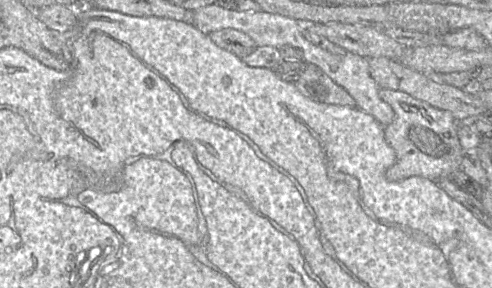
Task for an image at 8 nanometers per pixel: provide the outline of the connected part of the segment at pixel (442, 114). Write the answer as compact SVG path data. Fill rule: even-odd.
M380 89L379 97L388 103L395 113L393 121L384 127L385 139L396 153L396 162L385 173L388 181L398 182L411 176L421 176L437 182L440 178L450 177L460 170L463 155L458 138L459 122L451 112L435 108L402 91Z

